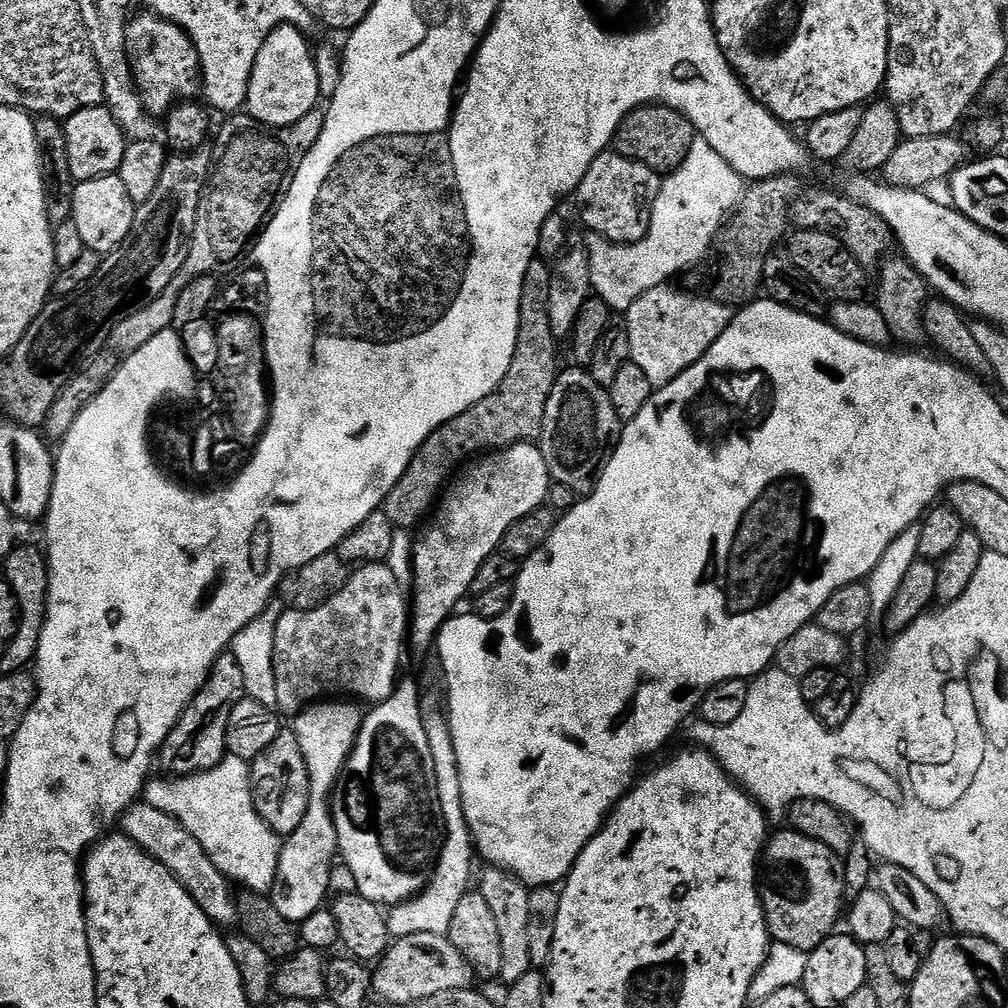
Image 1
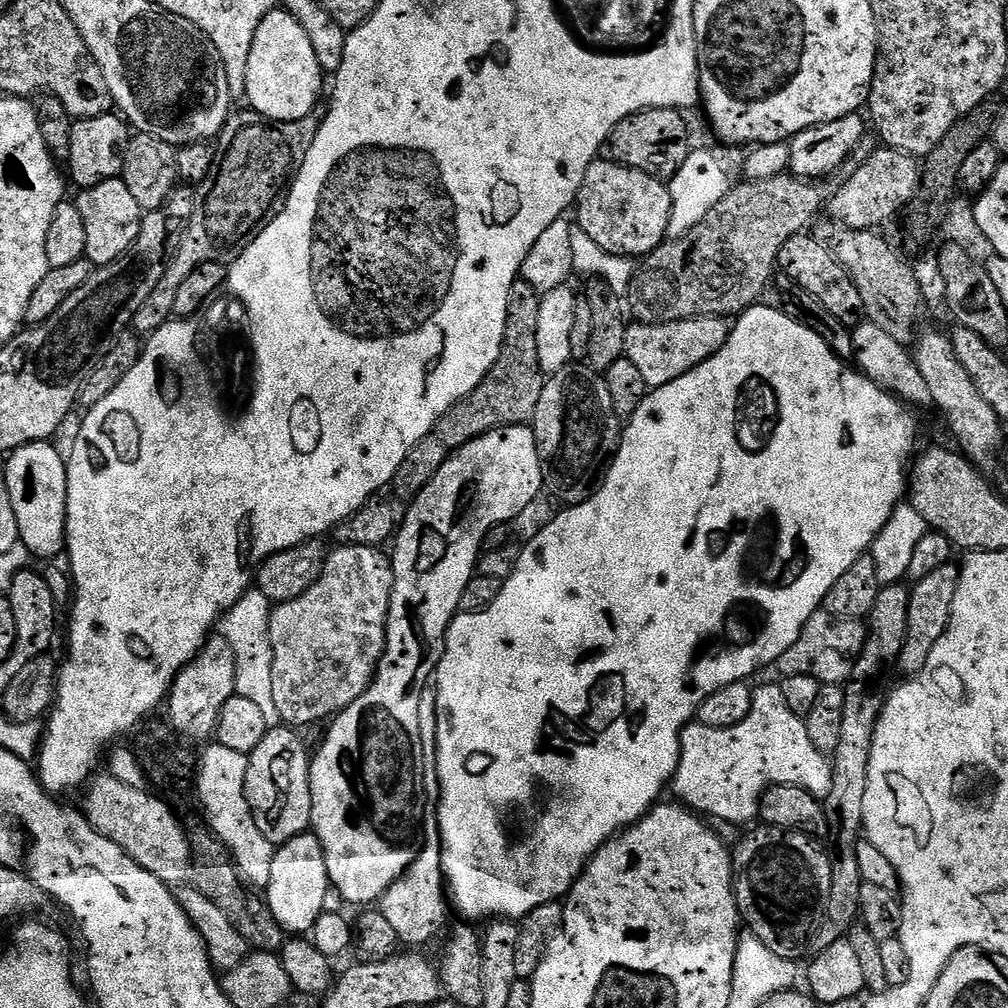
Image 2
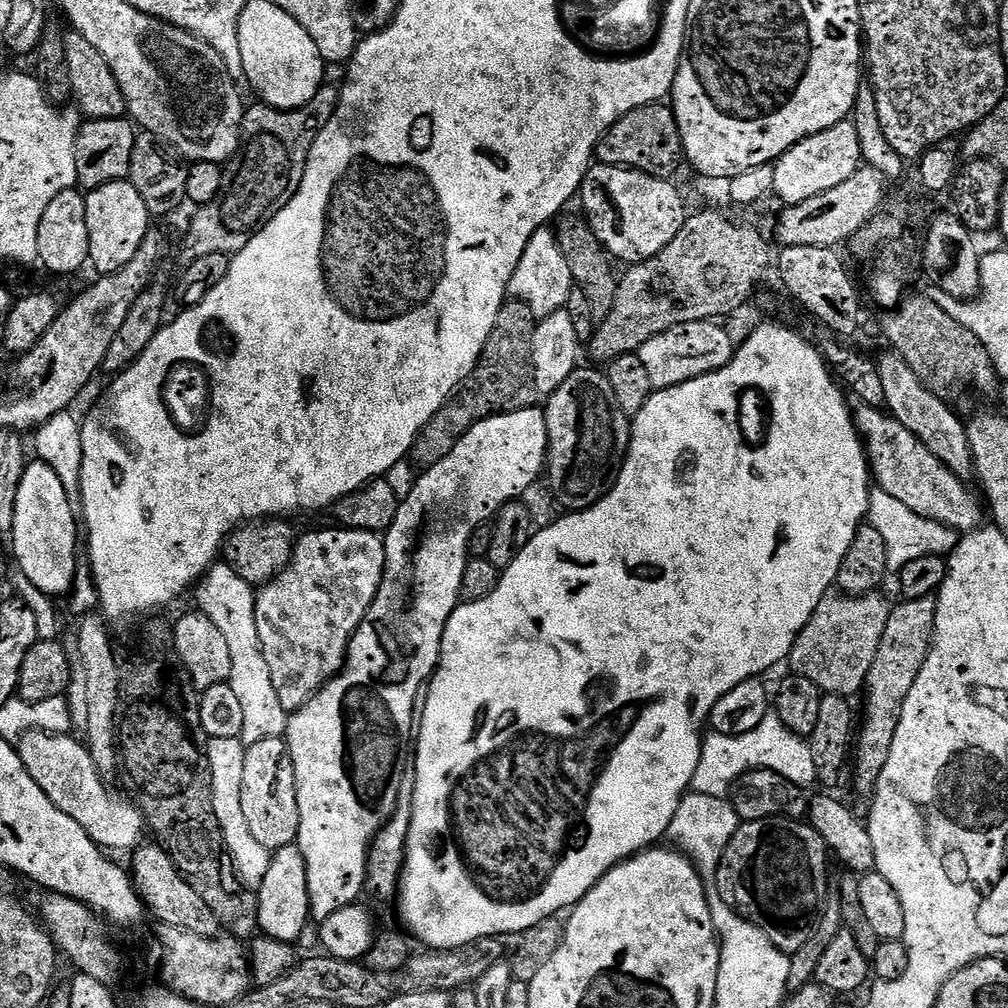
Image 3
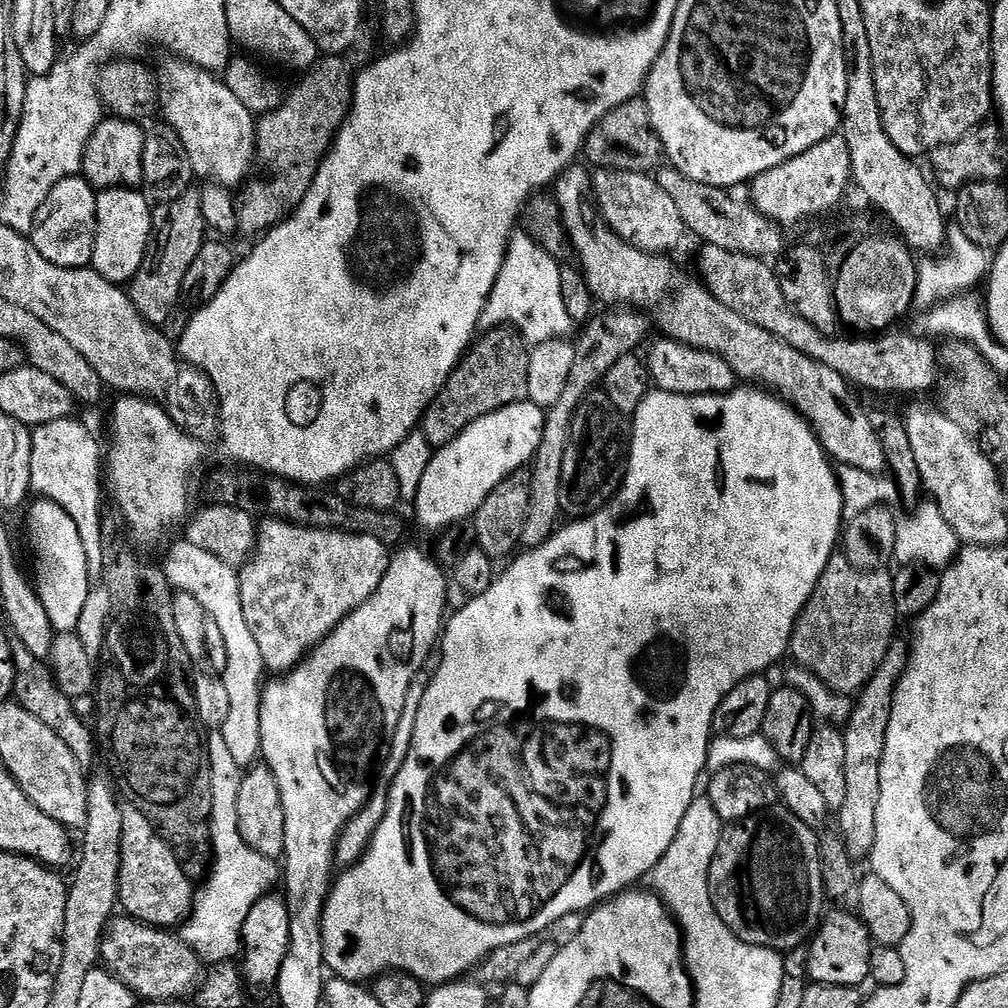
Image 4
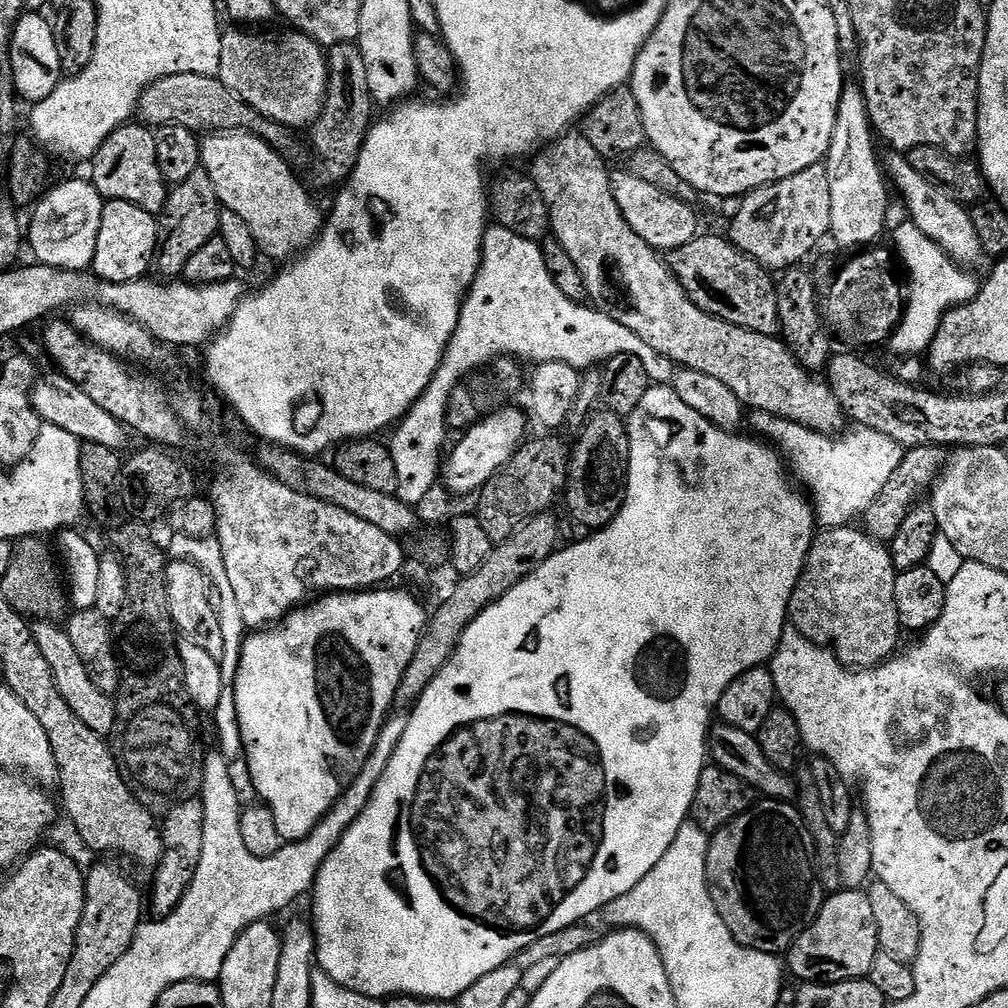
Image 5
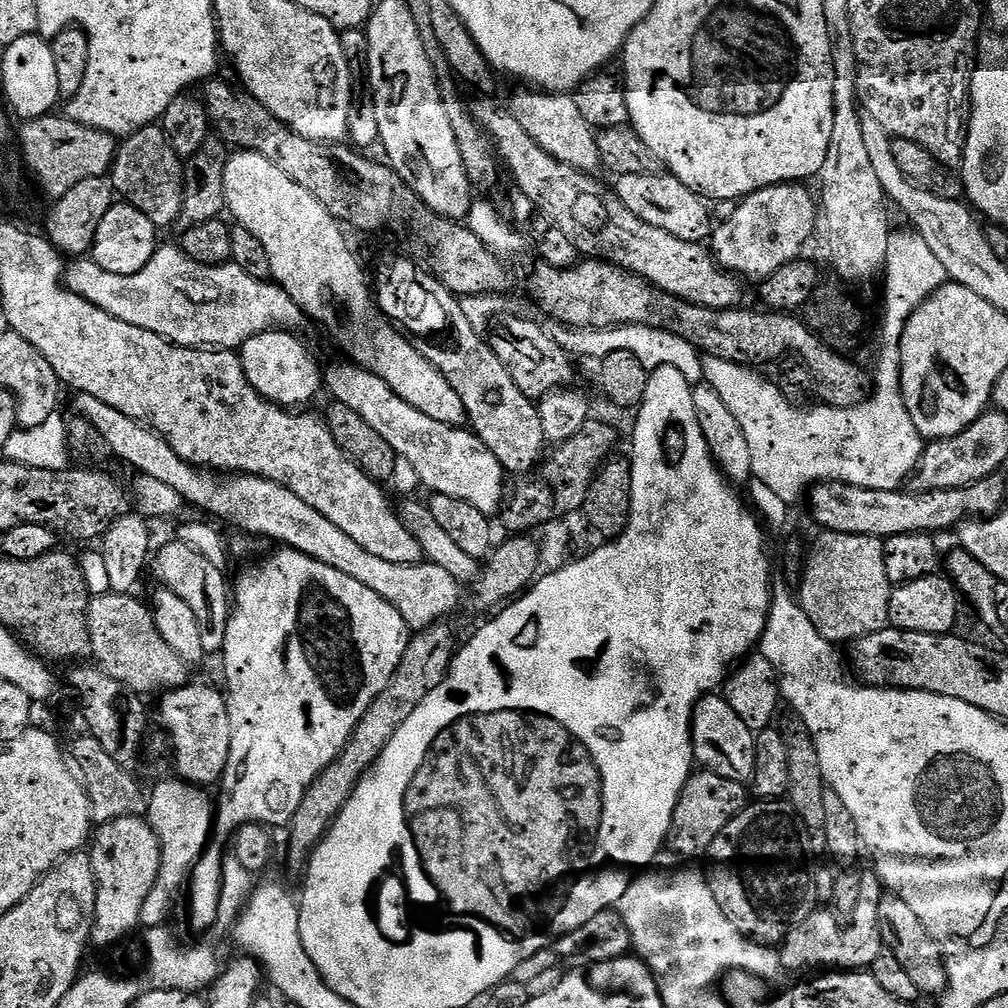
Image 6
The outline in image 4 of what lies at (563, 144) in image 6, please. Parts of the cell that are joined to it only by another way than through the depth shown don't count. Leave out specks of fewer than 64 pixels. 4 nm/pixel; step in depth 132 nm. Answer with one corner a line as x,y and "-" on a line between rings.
579,166
567,168
560,179
555,181
554,197
561,208
565,230
569,242
573,244
578,267
583,272
597,301
604,306
627,306
650,314
655,327
657,324
664,331
661,333
667,339
677,340
686,346
694,346
698,350
706,350
710,354
718,354
718,358
726,358
726,362
730,362
730,366
741,381
755,382
771,390
781,400
787,400
808,421
825,452
837,465
866,470
875,476
881,475
888,468
886,450
882,450
882,438
878,438
876,428
870,426
868,408
860,405
853,385
844,380
842,374
834,374
830,366
822,366
822,362
814,362
814,358
806,358
806,354
794,350
794,346
762,330
762,326
754,326
754,322
746,322
742,314
734,314
730,306
722,306
722,302
718,302
718,298
714,298
714,294
708,291
703,283
676,284
672,288
672,264
668,261
669,257
664,254
644,252
641,248
625,242
618,234
614,234
614,230
600,213
599,204
596,203
596,190
592,187
593,173
587,167
584,168

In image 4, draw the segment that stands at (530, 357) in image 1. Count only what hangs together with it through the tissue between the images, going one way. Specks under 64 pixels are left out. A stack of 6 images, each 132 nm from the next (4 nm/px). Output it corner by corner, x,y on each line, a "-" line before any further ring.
511,326
493,328
485,331
483,335
468,349
464,359
452,372
452,377
444,383
443,390
432,399
431,404
424,411
422,431
424,437
432,443
433,449
444,448
450,442
454,442
454,438
458,438
458,434
462,434
462,430
466,430
470,422
478,422
478,418
486,418
486,414
494,414
506,406
523,404
528,400
530,390
530,345
528,341
522,333
517,332

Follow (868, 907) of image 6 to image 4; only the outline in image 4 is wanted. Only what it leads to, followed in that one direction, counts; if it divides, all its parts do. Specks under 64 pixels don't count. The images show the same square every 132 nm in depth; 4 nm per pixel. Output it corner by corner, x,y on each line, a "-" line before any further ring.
832,910
821,919
810,940
808,953
808,979
814,984
860,986
870,974
870,954
874,947
872,933
852,910

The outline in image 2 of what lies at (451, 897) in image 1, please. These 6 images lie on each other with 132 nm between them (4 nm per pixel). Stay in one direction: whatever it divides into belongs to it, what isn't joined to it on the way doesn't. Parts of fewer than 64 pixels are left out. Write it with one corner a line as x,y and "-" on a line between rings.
432,838
425,848
421,847
417,851
416,861
380,897
378,911
382,918
390,922
394,934
398,934
401,945
404,946
424,946
420,944
430,943
440,931
445,931
449,923
450,904
446,899
444,853
439,839

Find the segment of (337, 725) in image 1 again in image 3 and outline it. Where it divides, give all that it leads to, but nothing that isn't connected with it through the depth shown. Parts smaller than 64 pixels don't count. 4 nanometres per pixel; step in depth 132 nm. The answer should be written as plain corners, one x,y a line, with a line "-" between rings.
295,844
279,848
277,852
272,853
270,870
266,870
266,878
262,878
262,886
258,889
258,922
260,923
260,932
265,936
281,940
290,945
297,943
296,939
304,932
304,927
310,924
310,894
308,893
306,858
302,858
302,850

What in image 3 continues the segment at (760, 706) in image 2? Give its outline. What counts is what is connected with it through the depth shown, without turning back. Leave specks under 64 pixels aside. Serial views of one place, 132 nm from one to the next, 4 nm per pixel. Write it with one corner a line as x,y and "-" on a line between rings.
776,714
762,718
760,725
755,730
750,730
750,734
727,736
712,732
709,737
709,740
707,737
703,741
698,770
694,770
691,786
693,792
727,797
736,781
747,772
759,768
774,770
782,774
782,778
790,778
790,782
801,786
808,786
808,783
816,780
811,743
803,736
796,736

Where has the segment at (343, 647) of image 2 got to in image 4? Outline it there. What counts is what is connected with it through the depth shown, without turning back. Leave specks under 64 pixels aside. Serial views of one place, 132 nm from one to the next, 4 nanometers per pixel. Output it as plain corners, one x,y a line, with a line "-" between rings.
265,519
263,523
259,525
256,533
256,549
252,551
252,557
243,568
239,569
242,614
246,614
246,622
250,625
250,634
254,634
254,642
258,642
258,650
262,650
265,669
272,674
287,674
291,672
292,669
295,668
313,648
317,648
355,608
362,606
362,602
366,602
370,598
370,594
374,594
374,590
378,590
378,586
382,582
382,578
388,569
389,559
389,545
383,544
378,538
370,538
362,534
354,534
353,532
335,532
334,530
328,530
326,528
307,528
302,524
291,524
289,520

